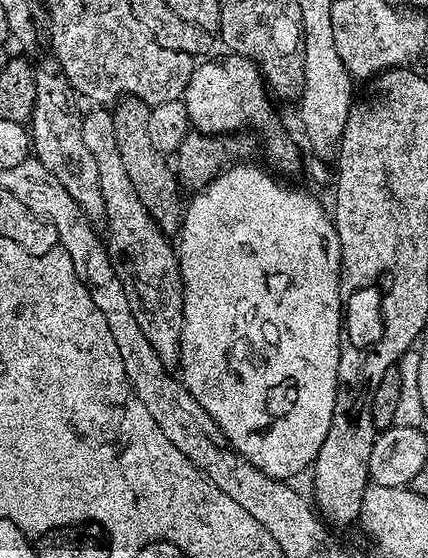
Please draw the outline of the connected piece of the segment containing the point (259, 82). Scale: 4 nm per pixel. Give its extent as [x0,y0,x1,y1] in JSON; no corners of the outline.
[182,53,273,134]

